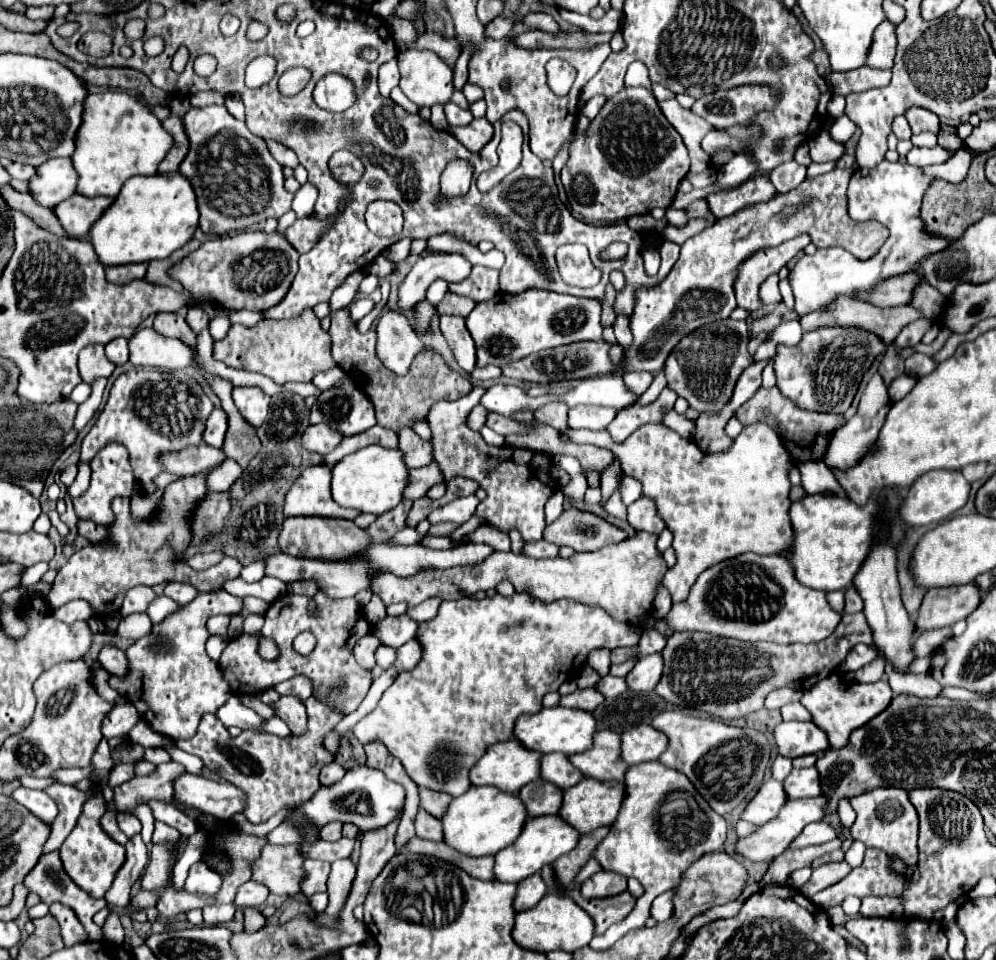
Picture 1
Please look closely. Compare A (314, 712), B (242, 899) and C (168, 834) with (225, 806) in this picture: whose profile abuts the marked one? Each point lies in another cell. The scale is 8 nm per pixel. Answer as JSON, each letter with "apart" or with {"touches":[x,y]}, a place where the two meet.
{"A":{"touches":[239,789]},"B":"apart","C":"apart"}

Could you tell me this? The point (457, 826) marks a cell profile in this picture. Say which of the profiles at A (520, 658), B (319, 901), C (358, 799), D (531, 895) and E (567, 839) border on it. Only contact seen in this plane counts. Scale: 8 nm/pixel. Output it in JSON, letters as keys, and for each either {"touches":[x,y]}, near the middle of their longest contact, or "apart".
{"A":{"touches":[462,793]},"B":"apart","C":"apart","D":"apart","E":{"touches":[515,838]}}

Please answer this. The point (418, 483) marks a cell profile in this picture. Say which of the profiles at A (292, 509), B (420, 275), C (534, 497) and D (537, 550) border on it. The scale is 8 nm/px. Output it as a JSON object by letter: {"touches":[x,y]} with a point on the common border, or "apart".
{"A":"apart","B":"apart","C":{"touches":[439,469]},"D":"apart"}

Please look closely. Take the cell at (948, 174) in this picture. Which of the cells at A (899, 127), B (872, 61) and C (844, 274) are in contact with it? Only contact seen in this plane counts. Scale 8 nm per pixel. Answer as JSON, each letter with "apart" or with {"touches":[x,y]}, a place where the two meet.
{"A":"apart","B":"apart","C":{"touches":[926,175]}}

